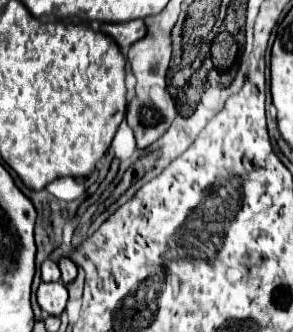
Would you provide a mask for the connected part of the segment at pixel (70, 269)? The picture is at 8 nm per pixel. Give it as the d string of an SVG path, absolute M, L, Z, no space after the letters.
M62 257L62 259L58 261L58 267L60 267L60 271L62 271L62 281L64 281L64 283L70 283L70 281L76 277L76 265L74 265L68 257Z

